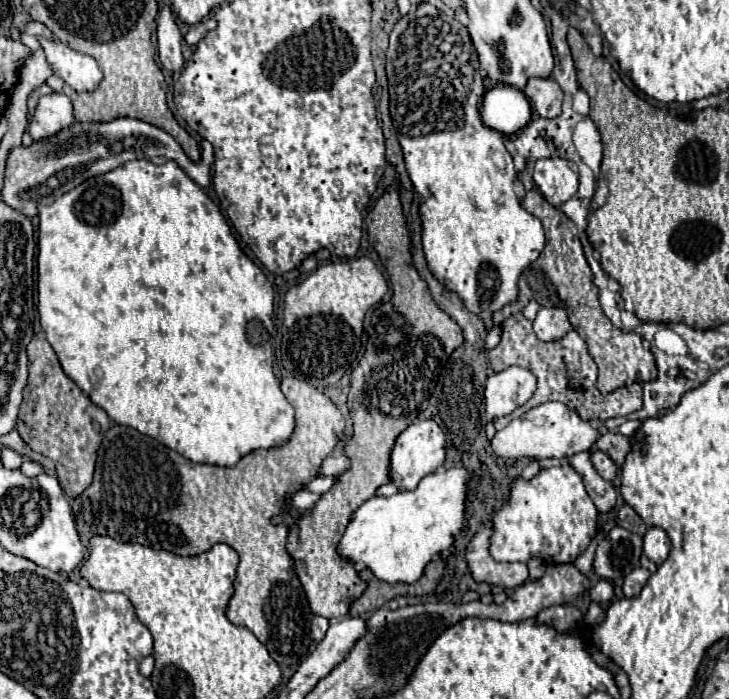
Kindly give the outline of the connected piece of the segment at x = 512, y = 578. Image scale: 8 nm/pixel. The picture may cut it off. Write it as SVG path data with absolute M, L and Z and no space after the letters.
M491 525L479 529L467 545L465 561L475 581L485 581L489 585L499 585L503 589L515 589L529 579L525 563L497 563L489 555L491 545Z

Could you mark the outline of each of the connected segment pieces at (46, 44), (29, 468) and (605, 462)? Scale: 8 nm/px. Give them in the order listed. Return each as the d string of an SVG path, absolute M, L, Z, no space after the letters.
M45 37L37 39L45 51L51 71L59 75L73 91L85 93L95 91L95 87L99 87L103 73L91 55L73 51L59 39L45 39Z
M25 459L25 463L21 465L21 473L23 473L23 475L27 475L27 477L31 477L31 479L35 479L37 475L41 475L41 473L43 473L43 467L41 467L37 461Z
M593 451L593 453L589 453L589 455L591 455L591 463L593 463L595 471L597 471L603 479L611 481L611 479L615 477L615 473L617 473L617 467L615 467L615 463L609 459L609 455L603 453L603 451Z

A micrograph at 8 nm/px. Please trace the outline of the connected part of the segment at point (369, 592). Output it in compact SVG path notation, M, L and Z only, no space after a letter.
M363 569L361 579L367 581L367 589L365 593L351 605L351 615L363 615L363 613L373 613L375 609L379 609L383 603L391 601L393 597L399 595L399 585L389 585L389 583L379 583L379 579L375 579L375 575L371 575L371 571Z

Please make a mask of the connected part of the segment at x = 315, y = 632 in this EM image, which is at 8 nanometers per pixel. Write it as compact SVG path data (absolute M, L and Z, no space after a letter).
M313 617L313 621L311 621L311 639L315 643L319 643L325 637L327 627L329 627L329 621L325 617Z

